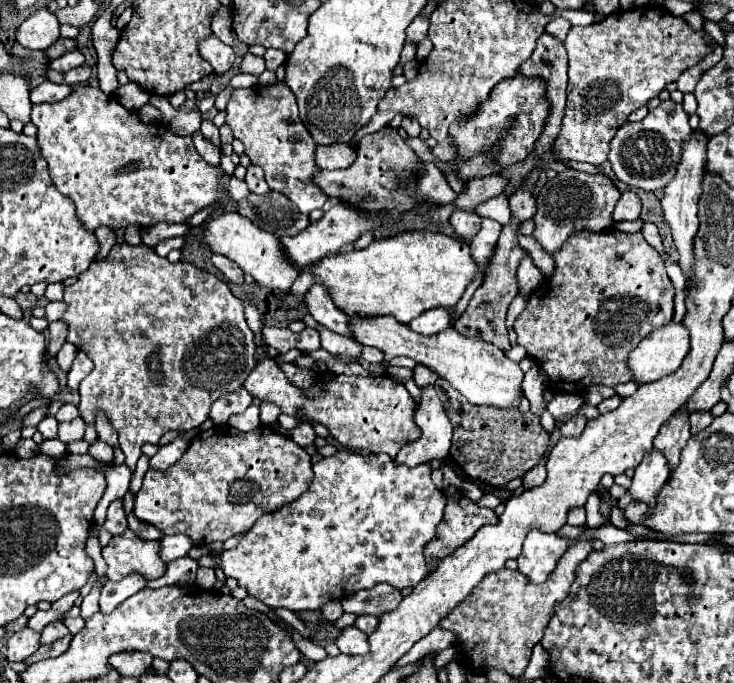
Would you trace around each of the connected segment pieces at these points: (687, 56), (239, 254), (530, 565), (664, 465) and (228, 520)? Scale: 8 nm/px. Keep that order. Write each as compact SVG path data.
M648 5L634 9L620 9L608 15L600 23L592 23L588 27L572 27L566 43L568 51L568 103L564 113L564 123L560 135L556 137L556 153L564 159L584 161L590 165L602 165L608 159L610 141L620 125L626 123L628 115L644 107L652 97L658 97L668 83L676 81L686 69L694 67L702 57L706 57L712 47L704 39L702 31L694 31L682 17L670 15L666 9Z
M226 211L226 213L212 217L204 225L204 237L206 237L206 243L212 253L226 255L234 263L238 263L244 273L252 275L256 279L256 283L260 283L264 287L272 287L276 291L288 293L288 287L292 287L294 279L300 275L300 271L296 267L292 267L290 261L286 259L276 235L258 229L250 219L240 217L234 211Z
M530 531L524 539L522 553L516 559L518 571L528 577L530 583L544 583L554 571L558 559L568 549L570 541L558 537L556 533L544 535L540 531Z
M652 449L648 455L644 455L642 463L634 471L632 487L630 487L632 499L644 501L652 507L658 491L664 487L668 477L670 477L668 461L664 459L664 455L660 455L660 451Z
M214 425L212 429L194 437L182 459L166 471L148 469L134 499L134 515L140 521L160 529L164 535L188 535L192 545L226 541L234 535L250 531L260 515L272 513L282 505L298 499L304 491L308 491L312 475L310 455L292 439L276 433L274 429L260 425L250 433L242 433L228 425Z

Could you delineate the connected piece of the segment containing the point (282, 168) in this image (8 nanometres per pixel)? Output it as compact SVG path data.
M284 81L268 87L234 89L226 105L226 125L232 129L234 139L244 143L244 153L250 157L250 163L264 169L264 179L272 191L284 193L302 213L322 209L328 195L314 183L316 171L320 171L314 161L318 145L300 121L296 97Z

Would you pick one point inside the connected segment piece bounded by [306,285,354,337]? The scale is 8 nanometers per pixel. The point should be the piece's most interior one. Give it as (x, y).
(320, 306)

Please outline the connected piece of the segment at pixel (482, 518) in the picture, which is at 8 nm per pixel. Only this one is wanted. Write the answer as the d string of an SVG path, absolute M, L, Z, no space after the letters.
M464 491L448 495L444 521L436 529L436 539L432 539L424 551L426 561L430 563L430 567L434 567L440 559L444 559L444 555L450 555L452 551L456 551L456 547L472 539L472 535L476 535L480 527L494 523L498 523L494 509L478 507L464 495Z

